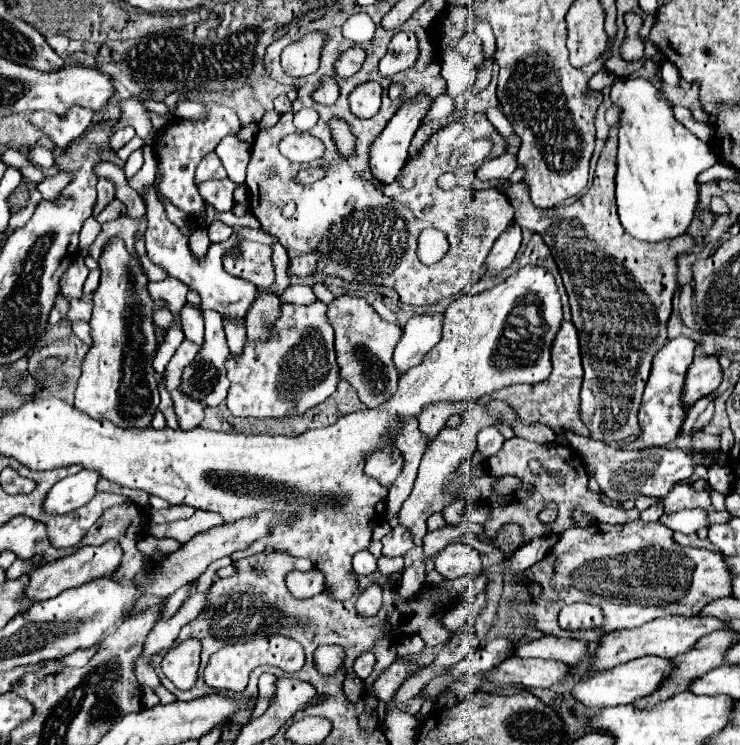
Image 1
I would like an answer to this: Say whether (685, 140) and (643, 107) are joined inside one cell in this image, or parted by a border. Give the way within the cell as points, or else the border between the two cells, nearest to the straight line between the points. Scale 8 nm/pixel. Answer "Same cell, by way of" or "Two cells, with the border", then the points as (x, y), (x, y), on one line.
Same cell, by way of (654, 136)

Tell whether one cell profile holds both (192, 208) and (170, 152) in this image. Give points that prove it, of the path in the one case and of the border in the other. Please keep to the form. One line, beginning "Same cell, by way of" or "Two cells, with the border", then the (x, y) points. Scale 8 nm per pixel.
Same cell, by way of (179, 203), (172, 192), (168, 172)

